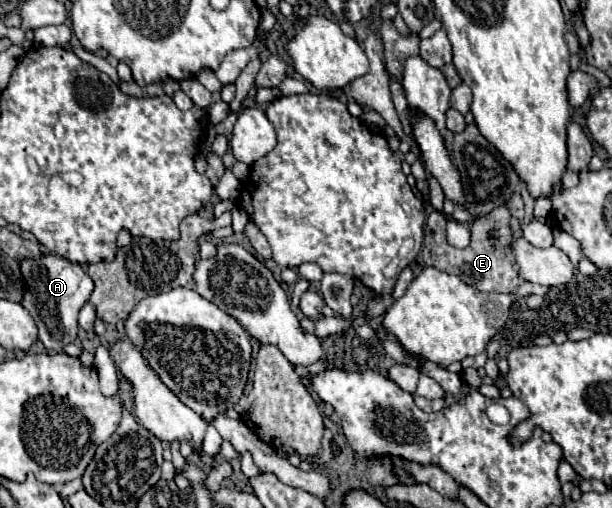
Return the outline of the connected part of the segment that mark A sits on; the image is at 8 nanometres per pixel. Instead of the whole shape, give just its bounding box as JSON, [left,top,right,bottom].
[21,255,93,353]

